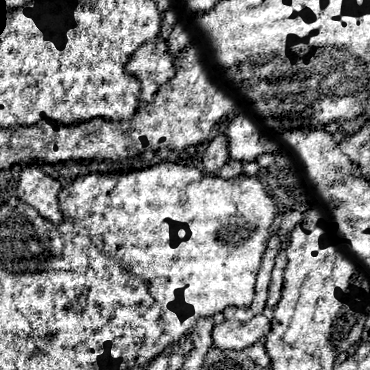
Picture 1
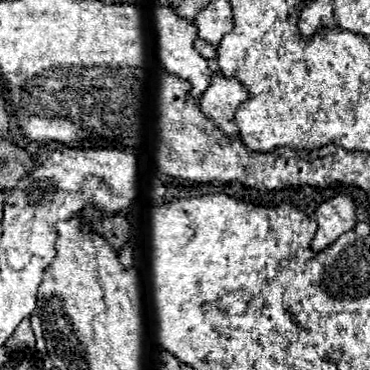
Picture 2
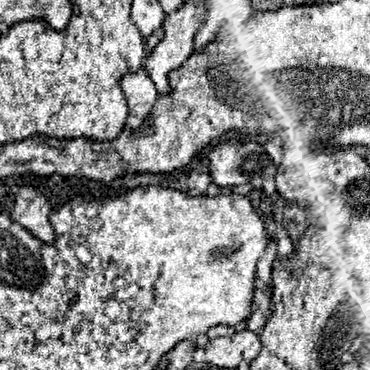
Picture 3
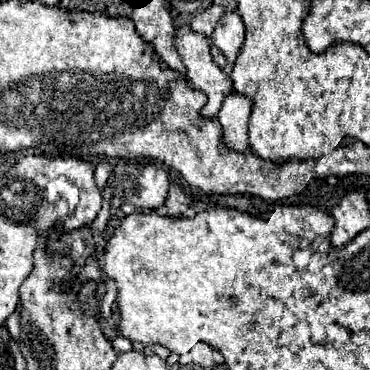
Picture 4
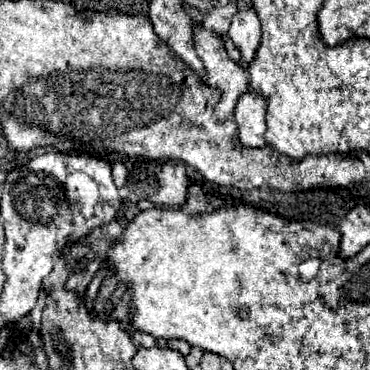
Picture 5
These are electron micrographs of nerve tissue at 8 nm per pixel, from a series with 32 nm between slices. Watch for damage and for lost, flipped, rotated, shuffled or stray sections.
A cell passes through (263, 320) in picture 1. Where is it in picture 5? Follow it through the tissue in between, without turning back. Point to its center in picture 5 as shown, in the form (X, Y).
(168, 366)

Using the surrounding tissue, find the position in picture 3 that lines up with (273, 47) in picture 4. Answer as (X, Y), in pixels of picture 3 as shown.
(103, 27)

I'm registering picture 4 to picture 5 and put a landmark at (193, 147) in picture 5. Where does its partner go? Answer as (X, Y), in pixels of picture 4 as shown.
(175, 152)

